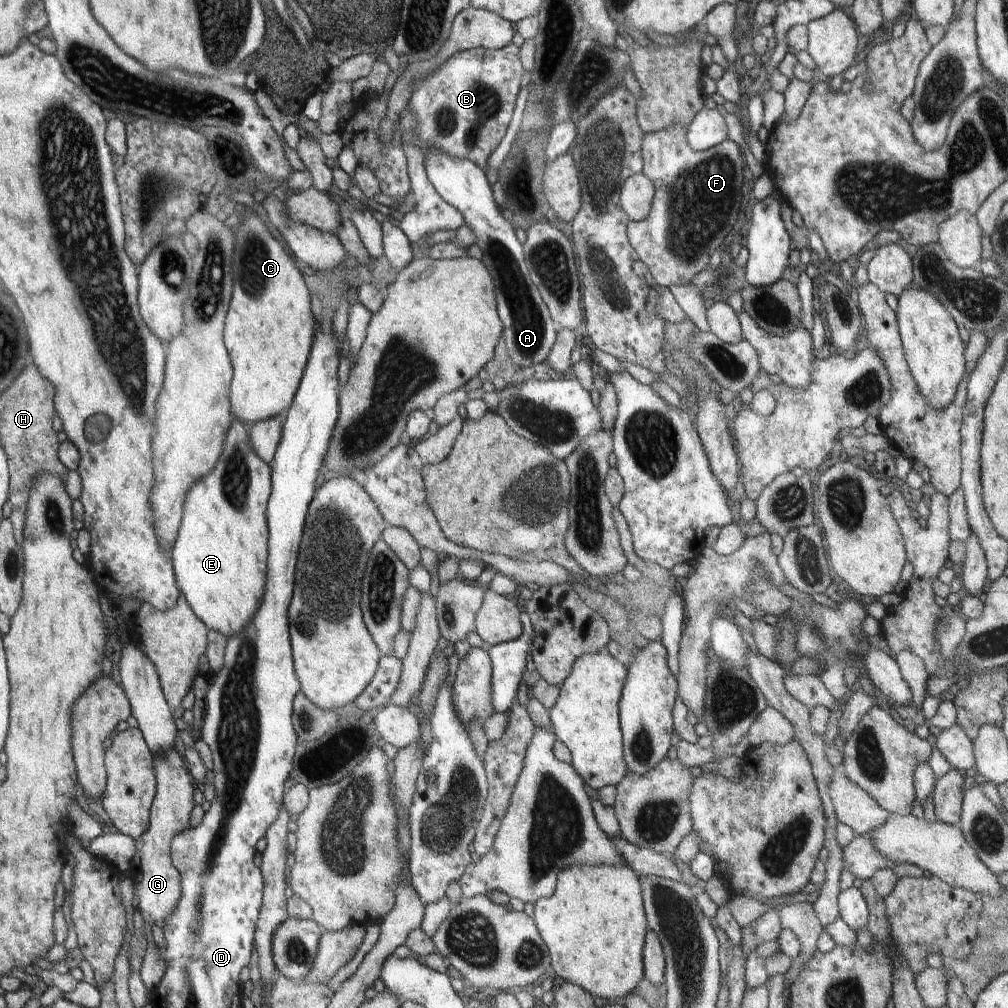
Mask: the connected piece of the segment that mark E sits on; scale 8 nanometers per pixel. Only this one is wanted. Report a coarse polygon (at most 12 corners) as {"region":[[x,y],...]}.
{"region":[[233,419],[188,490],[176,586],[230,638],[262,604],[271,465]]}

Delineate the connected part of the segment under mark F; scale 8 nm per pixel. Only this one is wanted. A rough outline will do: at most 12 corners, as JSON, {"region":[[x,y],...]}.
{"region":[[646,133],[654,184],[627,238],[656,285],[710,266],[748,178],[732,140]]}

